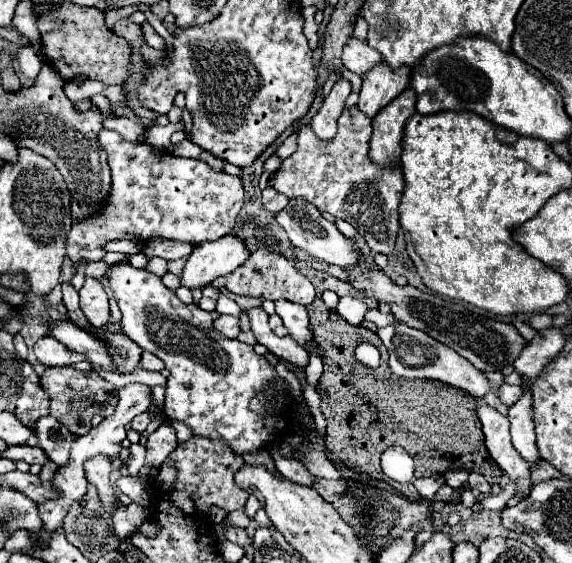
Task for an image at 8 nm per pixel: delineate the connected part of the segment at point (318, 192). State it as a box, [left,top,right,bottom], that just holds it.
[272,109,404,255]

